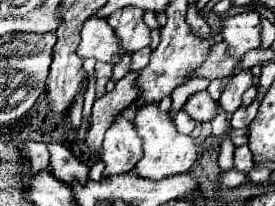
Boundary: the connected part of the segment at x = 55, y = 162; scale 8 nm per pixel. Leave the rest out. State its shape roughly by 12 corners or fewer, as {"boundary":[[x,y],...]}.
{"boundary":[[48,142],[52,174],[72,184],[88,166],[58,142]]}

